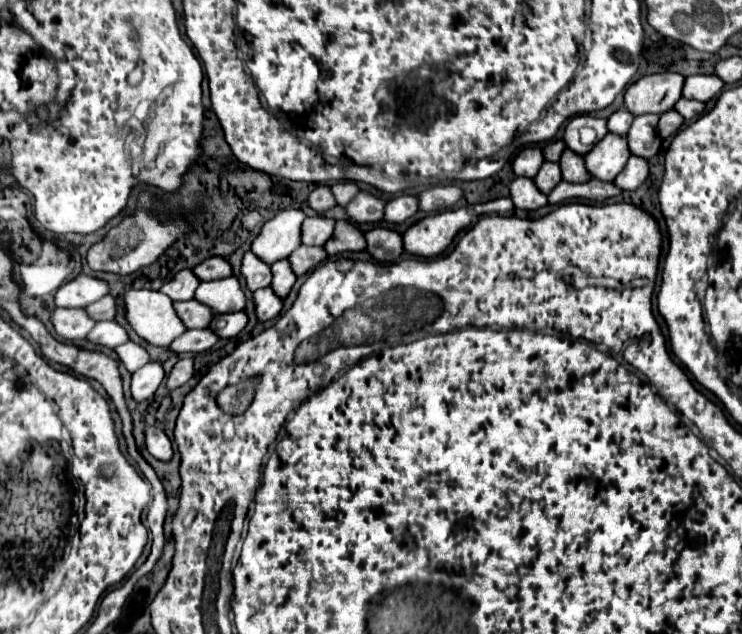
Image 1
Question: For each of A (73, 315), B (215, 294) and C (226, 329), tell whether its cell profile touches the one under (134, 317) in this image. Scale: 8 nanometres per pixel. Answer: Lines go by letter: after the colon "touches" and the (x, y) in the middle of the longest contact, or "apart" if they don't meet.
A: apart
B: apart
C: apart

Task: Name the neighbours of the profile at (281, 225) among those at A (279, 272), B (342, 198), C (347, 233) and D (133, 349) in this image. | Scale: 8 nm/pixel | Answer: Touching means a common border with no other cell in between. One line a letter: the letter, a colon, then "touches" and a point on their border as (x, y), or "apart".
A: touches (279, 260)
B: apart
C: apart
D: apart

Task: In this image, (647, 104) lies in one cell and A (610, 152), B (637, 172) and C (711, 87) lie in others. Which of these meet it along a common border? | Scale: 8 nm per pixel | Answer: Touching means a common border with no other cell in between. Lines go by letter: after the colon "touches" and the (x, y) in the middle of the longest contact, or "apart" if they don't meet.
A: apart
B: apart
C: touches (682, 87)

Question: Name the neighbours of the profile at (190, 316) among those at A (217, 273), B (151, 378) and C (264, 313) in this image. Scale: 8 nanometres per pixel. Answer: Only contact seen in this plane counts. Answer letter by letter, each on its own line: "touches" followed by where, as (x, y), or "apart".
A: apart
B: apart
C: apart

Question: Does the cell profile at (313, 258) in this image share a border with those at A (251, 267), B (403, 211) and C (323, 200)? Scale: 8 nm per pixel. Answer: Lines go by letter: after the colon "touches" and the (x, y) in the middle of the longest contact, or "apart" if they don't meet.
A: apart
B: apart
C: apart

